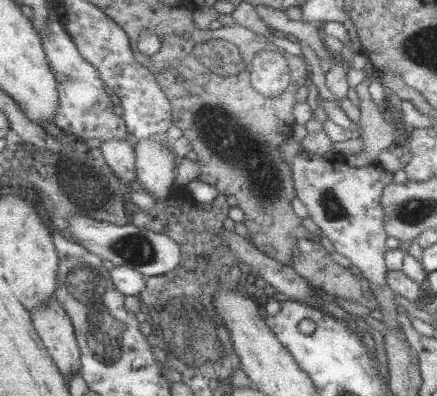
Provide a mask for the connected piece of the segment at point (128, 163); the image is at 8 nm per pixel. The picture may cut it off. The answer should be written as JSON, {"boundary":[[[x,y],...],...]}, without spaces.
{"boundary":[[[131,137],[106,141],[101,147],[107,161],[117,172],[117,175],[121,176],[123,182],[137,186],[139,183],[139,173],[135,139]]]}

